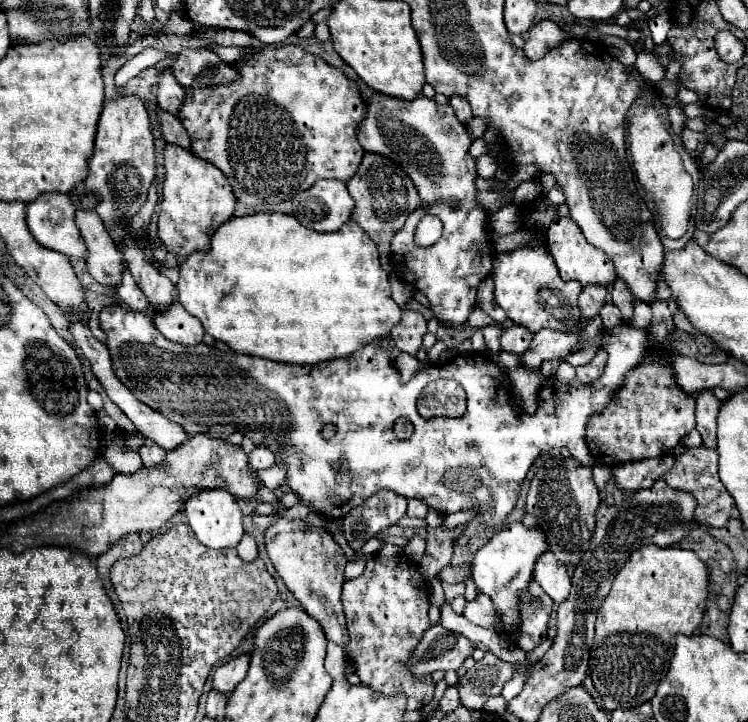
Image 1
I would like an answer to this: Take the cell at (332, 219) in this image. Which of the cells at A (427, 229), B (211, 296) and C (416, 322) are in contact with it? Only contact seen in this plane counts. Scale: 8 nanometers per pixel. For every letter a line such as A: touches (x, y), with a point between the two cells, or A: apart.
A: apart
B: touches (315, 229)
C: apart

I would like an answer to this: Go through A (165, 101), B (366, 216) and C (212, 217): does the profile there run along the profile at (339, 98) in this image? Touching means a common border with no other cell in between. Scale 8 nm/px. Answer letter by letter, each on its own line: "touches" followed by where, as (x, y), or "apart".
A: touches (182, 101)
B: touches (357, 167)
C: touches (218, 169)

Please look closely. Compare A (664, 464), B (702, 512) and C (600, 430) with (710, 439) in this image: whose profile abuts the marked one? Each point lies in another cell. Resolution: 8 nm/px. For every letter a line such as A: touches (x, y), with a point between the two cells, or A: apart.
A: apart
B: touches (708, 447)
C: touches (694, 413)

